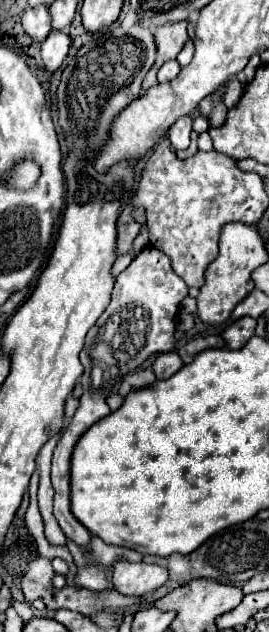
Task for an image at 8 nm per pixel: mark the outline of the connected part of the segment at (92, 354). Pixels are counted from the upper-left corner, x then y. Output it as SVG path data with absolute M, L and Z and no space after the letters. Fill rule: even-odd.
M147 246L129 264L129 268L117 276L111 304L97 318L95 326L87 334L85 346L81 350L81 364L85 368L83 378L81 378L81 384L83 384L81 406L77 408L71 424L67 426L67 430L63 432L63 436L55 448L53 470L51 470L51 480L53 480L53 488L55 488L53 514L55 514L63 534L71 542L75 542L79 548L83 548L85 552L89 552L91 534L69 512L69 460L71 460L73 446L89 426L93 426L97 420L105 418L111 412L105 400L111 394L111 390L115 388L115 384L119 382L119 378L133 372L151 354L171 352L177 346L175 318L179 314L181 300L187 294L189 294L189 286L171 268L171 258L167 254L163 254L161 250Z

